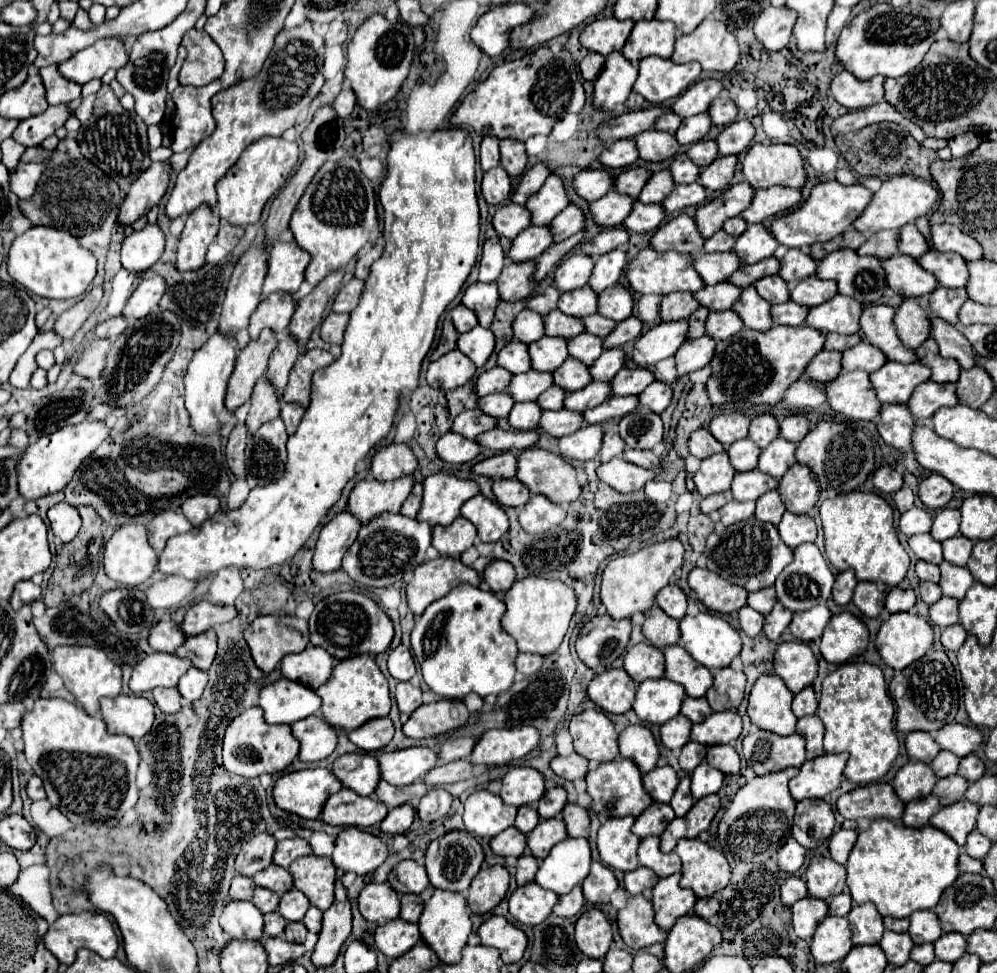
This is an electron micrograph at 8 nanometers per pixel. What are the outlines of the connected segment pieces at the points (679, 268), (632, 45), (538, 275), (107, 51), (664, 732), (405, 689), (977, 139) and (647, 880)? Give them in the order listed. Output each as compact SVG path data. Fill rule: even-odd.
M645 248L633 260L629 260L627 280L629 280L629 286L633 292L661 294L661 296L671 294L671 292L679 292L679 290L695 292L695 290L701 290L705 286L705 284L701 284L701 278L693 270L689 256L679 254L679 252L655 252L653 248Z
M645 20L635 22L621 54L637 64L639 60L647 56L661 56L671 58L675 44L675 28L671 22L659 22L659 20Z
M577 232L577 234L573 234L571 238L567 238L567 240L563 240L563 242L557 242L557 244L553 244L553 246L549 246L549 248L537 258L537 262L535 262L533 282L535 282L535 284L541 282L541 280L545 278L545 274L547 274L553 266L557 266L557 262L559 262L575 244L579 244L579 242L583 240L583 236L585 236L585 232Z
M103 38L79 50L71 60L61 62L59 70L65 78L87 84L93 78L103 78L107 70L119 70L127 64L129 52L119 38Z
M675 716L673 720L669 720L669 724L661 726L661 742L663 746L667 746L669 750L681 750L687 742L689 742L689 734L691 734L691 722L685 716Z
M399 682L397 690L395 690L395 700L397 700L401 714L409 716L413 710L417 710L423 704L421 688L413 686L411 682Z
M965 132L965 134L949 140L949 150L953 156L965 156L965 154L973 152L973 148L977 148L977 144L981 144L981 136L975 132Z
M639 866L637 870L625 874L625 890L635 896L635 894L641 894L645 888L653 888L657 884L657 880L659 878L653 870Z

